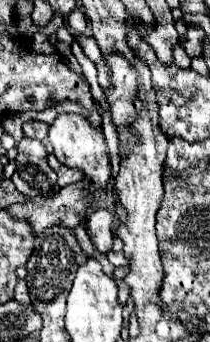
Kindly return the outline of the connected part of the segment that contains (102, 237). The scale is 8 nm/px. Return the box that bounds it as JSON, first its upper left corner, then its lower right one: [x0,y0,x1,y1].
[89,209,115,253]

